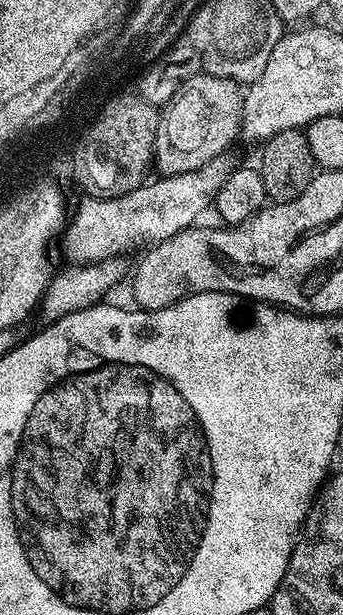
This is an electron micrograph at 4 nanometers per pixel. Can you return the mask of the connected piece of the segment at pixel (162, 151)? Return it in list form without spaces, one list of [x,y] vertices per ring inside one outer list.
[[[198,73],[195,74],[190,80],[186,80],[186,84],[182,84],[182,88],[177,94],[172,98],[172,101],[168,103],[167,106],[163,107],[160,116],[160,127],[158,128],[158,136],[156,137],[156,156],[155,163],[157,169],[160,171],[161,175],[166,174],[181,174],[182,172],[194,172],[198,168],[202,168],[202,164],[206,164],[206,160],[214,160],[214,156],[225,153],[229,149],[228,145],[235,140],[236,137],[241,137],[242,127],[244,125],[244,98],[245,91],[242,89],[241,83],[235,82],[234,79],[224,79],[218,76]]]

